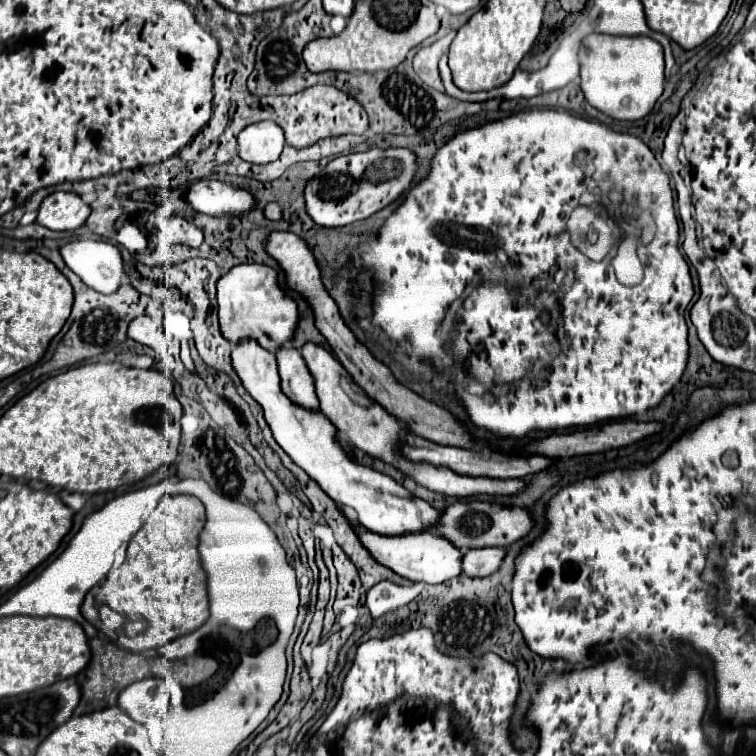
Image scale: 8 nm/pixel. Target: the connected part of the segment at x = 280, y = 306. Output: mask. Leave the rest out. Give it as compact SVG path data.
M240 264L222 274L216 282L218 288L218 318L220 330L232 344L244 338L254 338L258 344L270 352L290 346L292 334L298 324L296 302L278 284L278 274L270 266L262 264Z

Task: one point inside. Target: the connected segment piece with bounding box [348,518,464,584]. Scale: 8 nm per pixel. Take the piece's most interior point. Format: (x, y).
(425, 557)

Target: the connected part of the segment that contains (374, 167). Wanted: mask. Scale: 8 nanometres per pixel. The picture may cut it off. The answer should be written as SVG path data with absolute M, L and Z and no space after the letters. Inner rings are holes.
M370 148L366 152L334 158L318 176L308 180L304 188L306 212L318 226L324 228L338 228L364 220L408 190L414 180L414 172L416 156L406 148Z

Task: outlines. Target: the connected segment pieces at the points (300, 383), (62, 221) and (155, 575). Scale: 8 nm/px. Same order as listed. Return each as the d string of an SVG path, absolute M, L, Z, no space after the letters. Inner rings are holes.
M282 348L276 352L278 372L282 378L282 392L296 404L318 410L318 398L314 392L314 378L310 376L304 358L296 348Z
M74 192L48 194L38 210L38 224L50 230L76 230L90 216L90 206Z
M164 496L156 510L148 516L144 526L130 540L124 564L110 572L110 576L102 584L94 586L86 594L86 600L82 604L82 616L118 646L138 653L150 648L158 650L170 640L200 628L210 614L206 572L198 554L198 536L204 528L204 522L204 504L196 496Z

